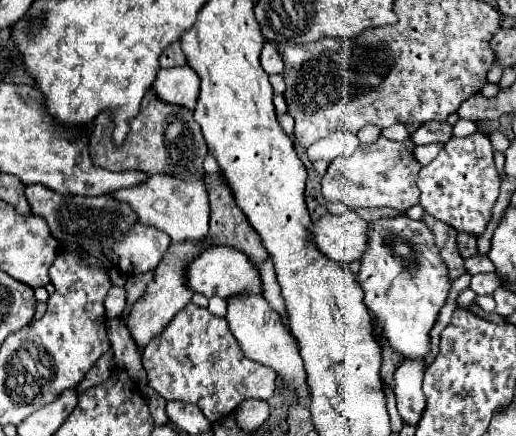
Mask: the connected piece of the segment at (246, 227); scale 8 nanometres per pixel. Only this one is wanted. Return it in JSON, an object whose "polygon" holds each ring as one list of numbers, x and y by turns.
{"polygon":[[222,173,206,175,206,189,210,195,210,235,208,237,212,239,212,245,228,245,228,247,242,249,254,261,254,265,258,265,262,259,266,259,268,253,260,241,260,235,256,233,256,229,252,229,244,211,236,205,234,193,228,187,224,175]]}

